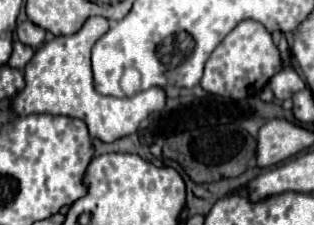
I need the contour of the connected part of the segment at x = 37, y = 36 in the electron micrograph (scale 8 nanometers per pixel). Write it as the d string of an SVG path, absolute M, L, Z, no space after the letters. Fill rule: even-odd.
M27 20L27 22L23 22L23 24L17 26L17 36L19 36L19 40L23 44L39 48L43 44L43 40L45 40L45 30L39 28L37 24L33 24L31 20Z

